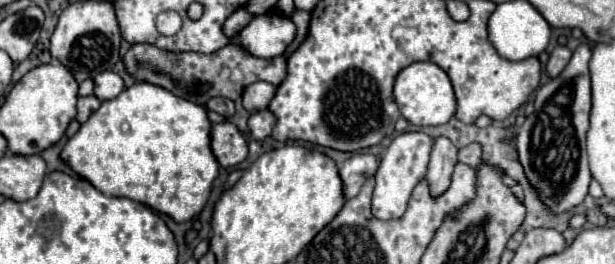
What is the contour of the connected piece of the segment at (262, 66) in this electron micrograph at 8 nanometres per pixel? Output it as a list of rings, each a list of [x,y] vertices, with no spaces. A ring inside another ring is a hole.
[[[230,42],[222,50],[216,50],[214,54],[198,54],[198,52],[170,52],[160,50],[150,44],[132,44],[130,50],[124,54],[124,66],[126,72],[142,82],[150,82],[156,86],[162,86],[170,92],[174,92],[180,98],[192,100],[196,104],[206,104],[208,98],[224,96],[230,100],[238,100],[246,86],[258,80],[266,80],[274,86],[278,86],[286,78],[286,58],[256,58],[250,52],[246,52],[242,46]]]

